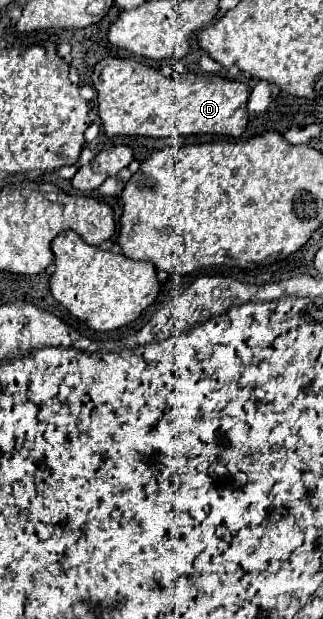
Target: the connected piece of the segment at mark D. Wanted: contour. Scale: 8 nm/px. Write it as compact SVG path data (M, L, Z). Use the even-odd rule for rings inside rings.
M106 57L96 63L92 85L98 91L98 115L106 135L144 135L176 138L176 135L230 135L240 137L248 123L248 85L212 73L182 73L164 77L160 71L130 59Z

